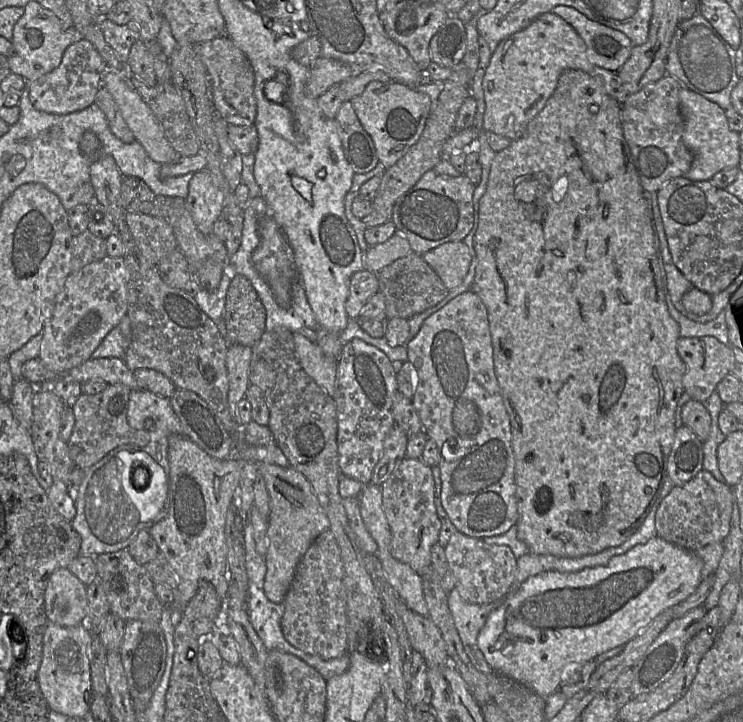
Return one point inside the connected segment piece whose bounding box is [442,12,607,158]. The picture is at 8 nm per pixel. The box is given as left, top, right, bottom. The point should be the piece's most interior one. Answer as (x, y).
(523, 71)

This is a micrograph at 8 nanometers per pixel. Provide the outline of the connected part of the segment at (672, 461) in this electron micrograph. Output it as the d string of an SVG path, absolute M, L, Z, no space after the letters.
M687 426L677 428L666 471L673 483L683 485L703 470L703 443Z

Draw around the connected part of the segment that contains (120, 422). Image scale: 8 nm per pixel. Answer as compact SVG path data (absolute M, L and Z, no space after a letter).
M109 384L99 394L81 394L72 405L75 424L68 441L69 455L76 467L87 469L102 460L113 449L121 445L144 447L150 440L149 431L134 430L127 421L131 389L122 384Z

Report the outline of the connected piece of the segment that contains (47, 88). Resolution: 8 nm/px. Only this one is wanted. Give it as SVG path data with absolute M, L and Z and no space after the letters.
M83 38L70 45L60 65L35 81L27 81L31 103L37 110L52 114L70 114L86 109L96 101L108 66L96 47Z

